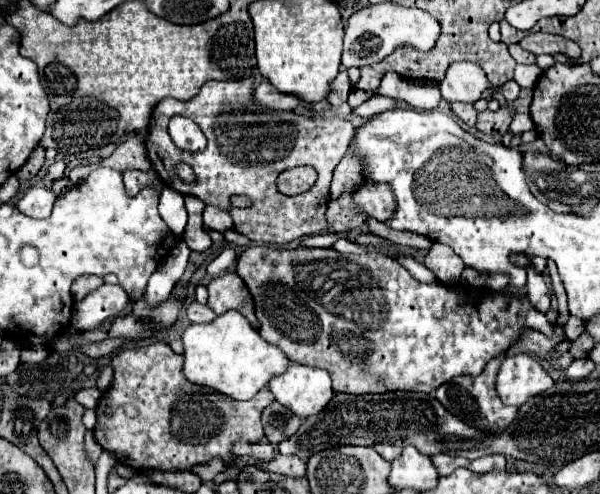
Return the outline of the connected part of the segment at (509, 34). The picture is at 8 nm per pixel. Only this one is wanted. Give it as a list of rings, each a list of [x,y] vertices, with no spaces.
[[[503,20],[503,22],[501,22],[501,36],[503,36],[503,42],[505,42],[505,44],[517,44],[517,42],[523,40],[525,32],[513,28],[511,24],[507,24],[507,22]]]

